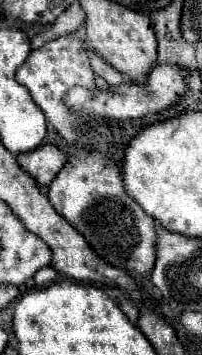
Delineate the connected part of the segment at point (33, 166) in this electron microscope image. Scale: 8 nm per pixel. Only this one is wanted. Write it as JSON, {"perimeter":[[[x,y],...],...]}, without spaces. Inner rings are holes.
{"perimeter":[[[43,144],[31,152],[19,154],[17,160],[25,168],[25,172],[29,172],[35,178],[37,184],[47,186],[65,166],[67,154],[55,144]]]}

